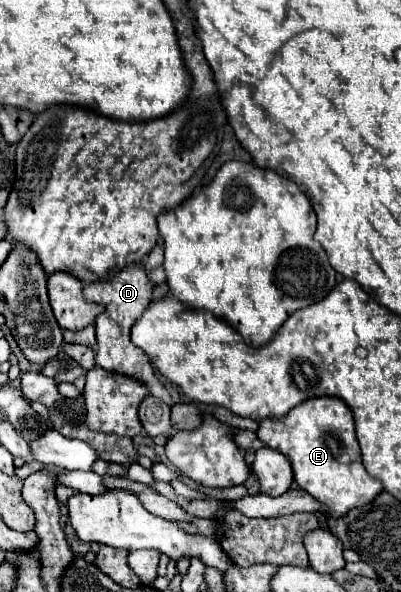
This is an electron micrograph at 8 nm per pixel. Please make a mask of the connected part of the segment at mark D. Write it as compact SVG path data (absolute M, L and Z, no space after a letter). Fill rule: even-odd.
M134 263L134 265L124 267L120 273L116 273L108 281L96 281L96 283L84 285L84 297L88 301L102 303L106 307L104 313L100 313L98 319L96 319L96 339L98 339L96 365L104 367L106 371L126 373L126 375L132 375L134 379L144 381L148 385L148 389L150 389L150 395L162 399L166 405L172 407L174 403L170 399L170 393L158 381L158 377L154 375L154 369L150 365L148 355L130 341L130 327L140 317L140 313L144 313L144 309L150 305L152 289L154 289L154 285L148 281L148 275L146 275L144 267L142 267L142 263Z

